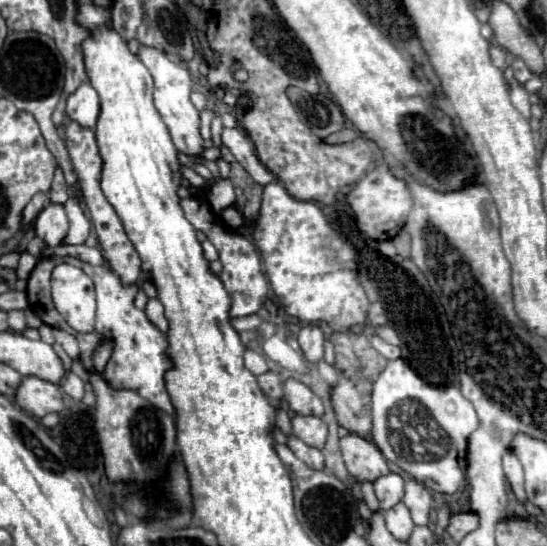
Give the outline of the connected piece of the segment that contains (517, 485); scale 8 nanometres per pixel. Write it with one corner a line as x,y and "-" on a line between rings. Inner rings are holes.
506,453
502,457
502,467
506,473
506,479
512,485
512,491
520,503
526,503
526,493
524,493
524,473
520,461
514,457
514,453

